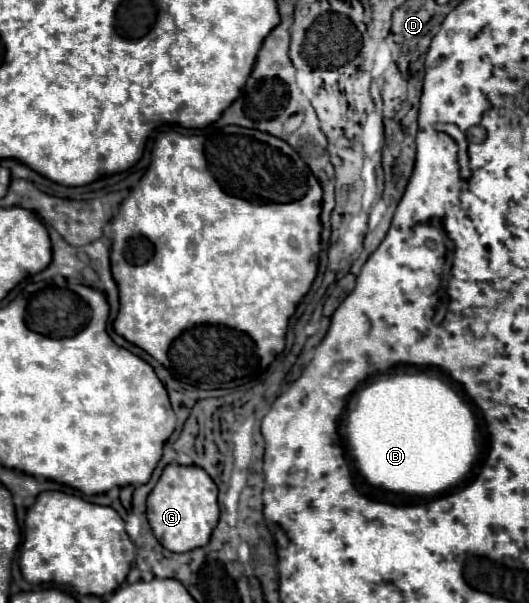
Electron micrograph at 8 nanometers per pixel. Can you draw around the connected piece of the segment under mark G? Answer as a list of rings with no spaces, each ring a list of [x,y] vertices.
[[[165,466],[159,482],[147,498],[147,520],[155,538],[171,552],[189,552],[205,546],[219,522],[217,486],[199,466]]]

